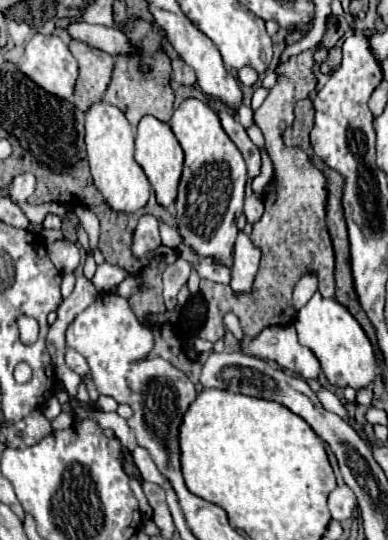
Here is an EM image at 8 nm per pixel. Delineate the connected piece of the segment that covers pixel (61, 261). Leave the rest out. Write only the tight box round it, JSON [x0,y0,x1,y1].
[47,239,81,273]

